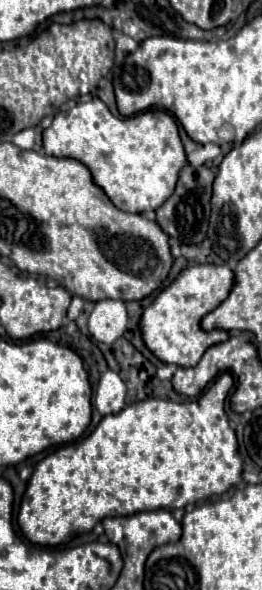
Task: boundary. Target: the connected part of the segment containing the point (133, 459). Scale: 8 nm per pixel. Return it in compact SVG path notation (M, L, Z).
M222 373L204 395L188 403L149 398L126 405L120 413L106 415L82 441L46 455L34 467L18 511L18 527L24 537L36 545L56 547L68 543L72 535L90 531L104 517L132 515L152 509L176 509L210 499L212 495L224 495L230 487L238 485L242 481L242 457L238 453L236 433L230 429L224 411L224 399L234 384L230 373Z

